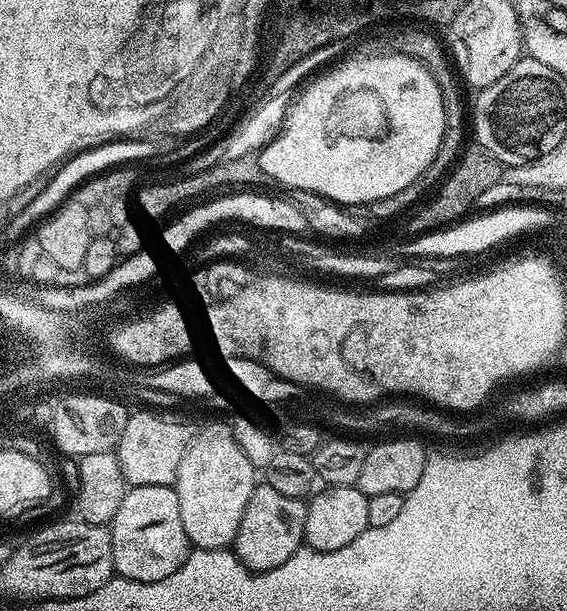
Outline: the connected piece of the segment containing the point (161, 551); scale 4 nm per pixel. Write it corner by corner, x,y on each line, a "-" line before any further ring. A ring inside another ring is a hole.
172,486
128,488
109,524
116,574
123,579
152,583
165,580
184,564
191,546
181,522
180,501

